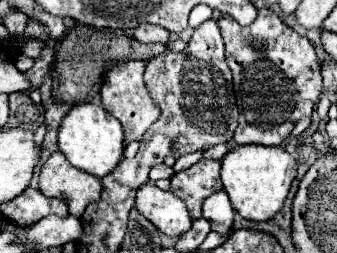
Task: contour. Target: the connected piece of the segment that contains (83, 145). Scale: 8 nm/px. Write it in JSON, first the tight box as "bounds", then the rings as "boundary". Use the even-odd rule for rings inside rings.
{"bounds":[58,103,124,177],"boundary":[[[92,103],[74,105],[58,127],[58,147],[74,167],[90,175],[104,177],[112,173],[118,161],[122,159],[122,153],[124,153],[122,125],[116,117],[112,117],[100,105],[92,105]]]}

